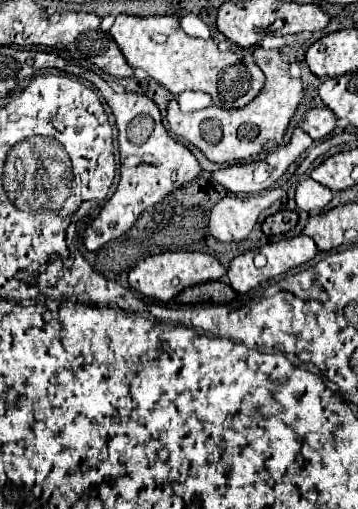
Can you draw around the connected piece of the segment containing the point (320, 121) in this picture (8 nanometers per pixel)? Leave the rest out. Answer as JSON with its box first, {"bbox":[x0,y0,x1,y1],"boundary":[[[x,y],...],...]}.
{"bbox":[301,106,337,140],"boundary":[[[325,106],[325,108],[313,108],[309,110],[303,120],[301,120],[301,128],[315,140],[323,140],[325,136],[329,136],[337,126],[337,116]]]}

